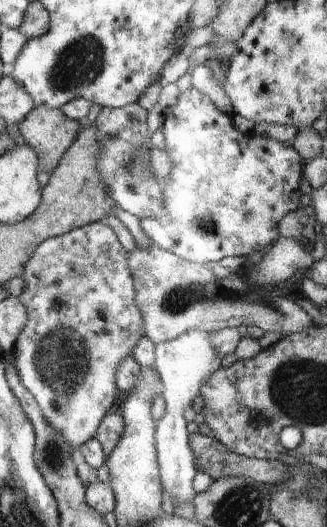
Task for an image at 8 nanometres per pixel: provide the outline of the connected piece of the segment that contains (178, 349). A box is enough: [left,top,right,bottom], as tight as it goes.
[155,327,222,506]

